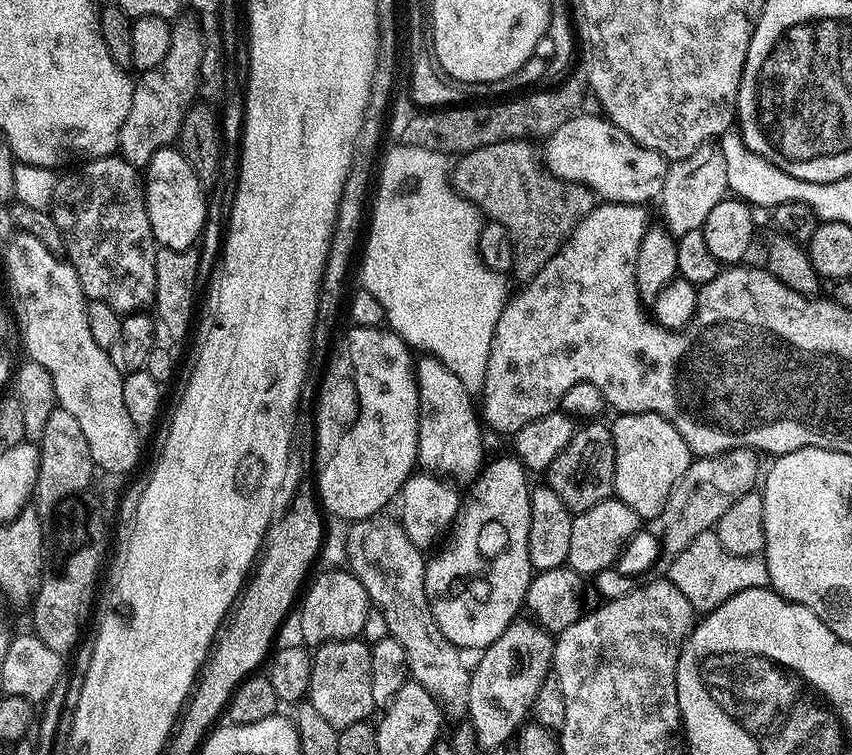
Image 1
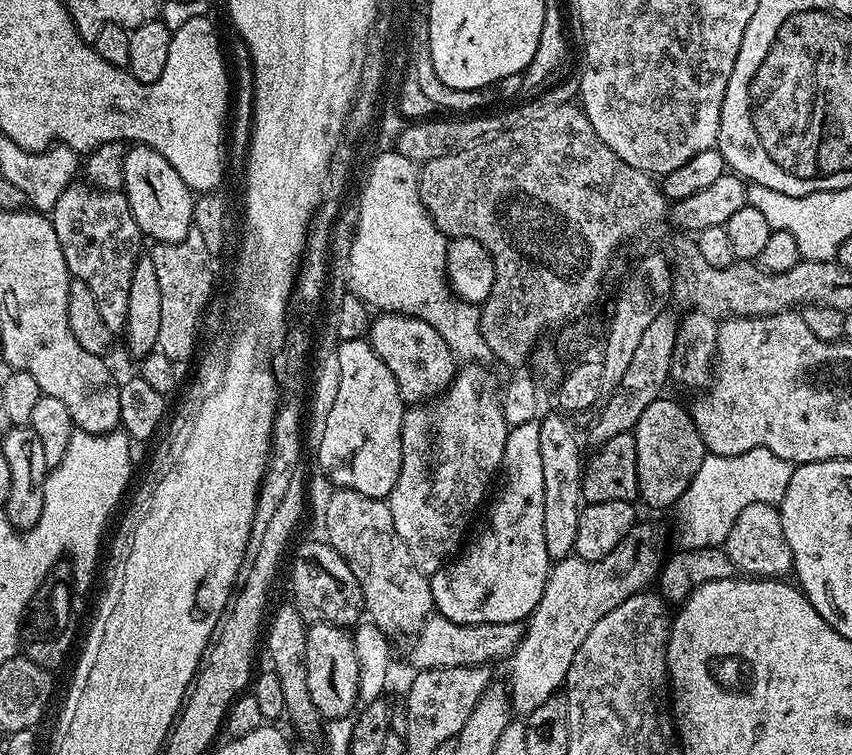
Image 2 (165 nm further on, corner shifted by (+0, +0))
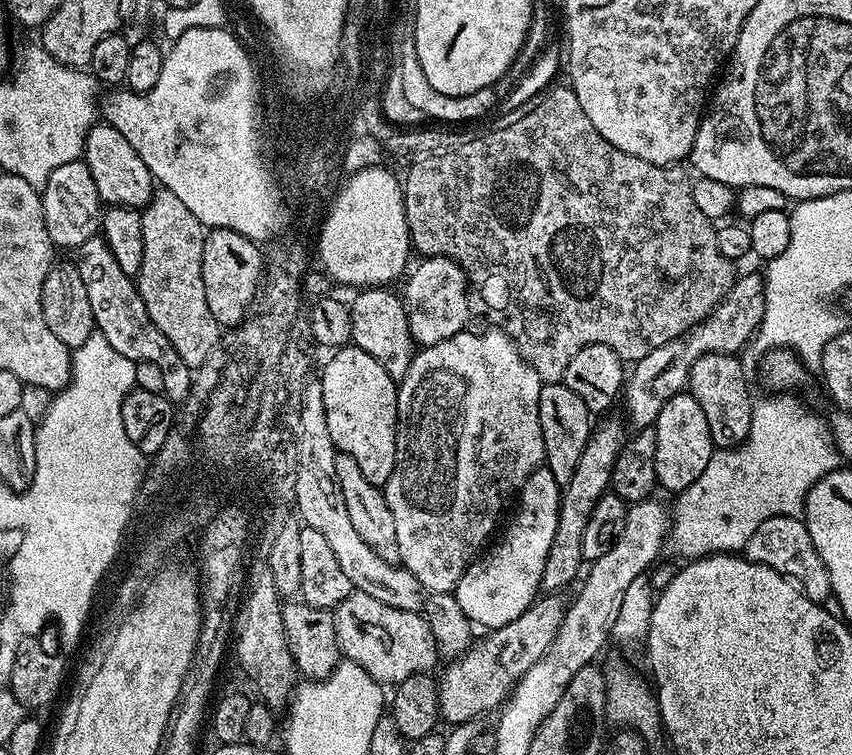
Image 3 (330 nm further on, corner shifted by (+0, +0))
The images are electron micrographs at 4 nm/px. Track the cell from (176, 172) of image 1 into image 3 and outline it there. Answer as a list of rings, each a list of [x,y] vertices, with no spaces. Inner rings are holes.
[[[107,122],[92,125],[88,137],[84,139],[82,159],[88,165],[94,186],[98,186],[98,194],[105,205],[140,210],[152,201],[154,181],[146,162],[138,158],[138,150],[134,150],[134,146],[130,146],[130,142],[126,142],[126,138],[114,130],[114,126]]]

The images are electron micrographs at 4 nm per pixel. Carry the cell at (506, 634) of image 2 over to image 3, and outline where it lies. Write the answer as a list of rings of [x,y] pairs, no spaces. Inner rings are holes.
[[[353,590],[332,612],[343,659],[353,660],[382,686],[401,684],[419,672],[431,673],[438,661],[438,645],[430,626],[418,614],[394,610],[370,594]]]

